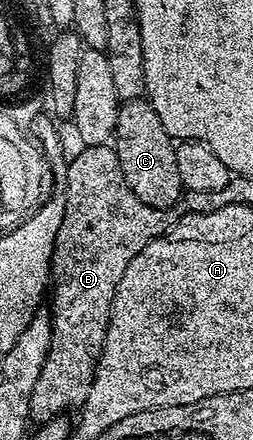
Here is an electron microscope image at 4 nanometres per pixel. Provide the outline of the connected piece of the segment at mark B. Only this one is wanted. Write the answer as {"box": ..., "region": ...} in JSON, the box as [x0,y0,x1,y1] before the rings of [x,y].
{"box":[30,145,180,424],"region":[[[113,145],[82,146],[79,151],[79,154],[75,158],[73,155],[66,164],[64,220],[60,224],[60,232],[56,232],[54,251],[50,257],[52,279],[52,293],[48,298],[48,306],[50,302],[48,313],[52,324],[50,347],[40,368],[36,388],[32,388],[30,405],[31,419],[38,424],[70,412],[66,410],[73,411],[81,407],[94,379],[97,360],[102,355],[102,345],[108,332],[116,284],[120,284],[120,276],[124,276],[124,268],[128,268],[132,256],[141,252],[154,238],[161,238],[180,220],[177,209],[157,210],[148,207],[132,192],[131,188],[128,188]]]}

